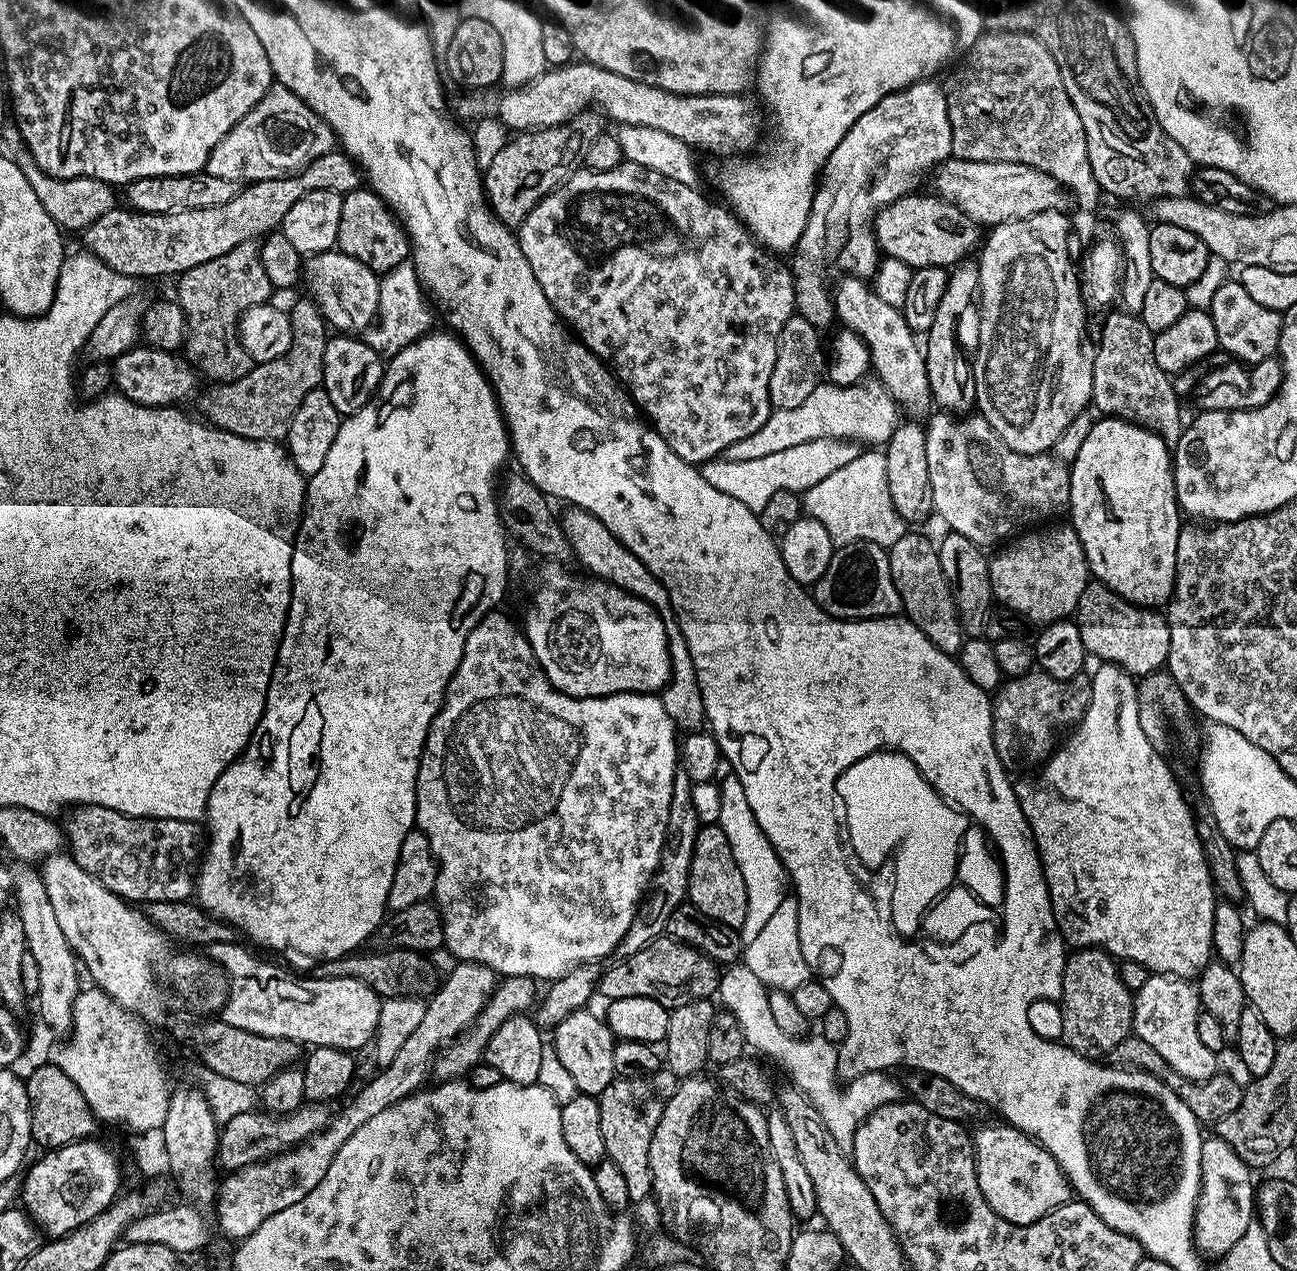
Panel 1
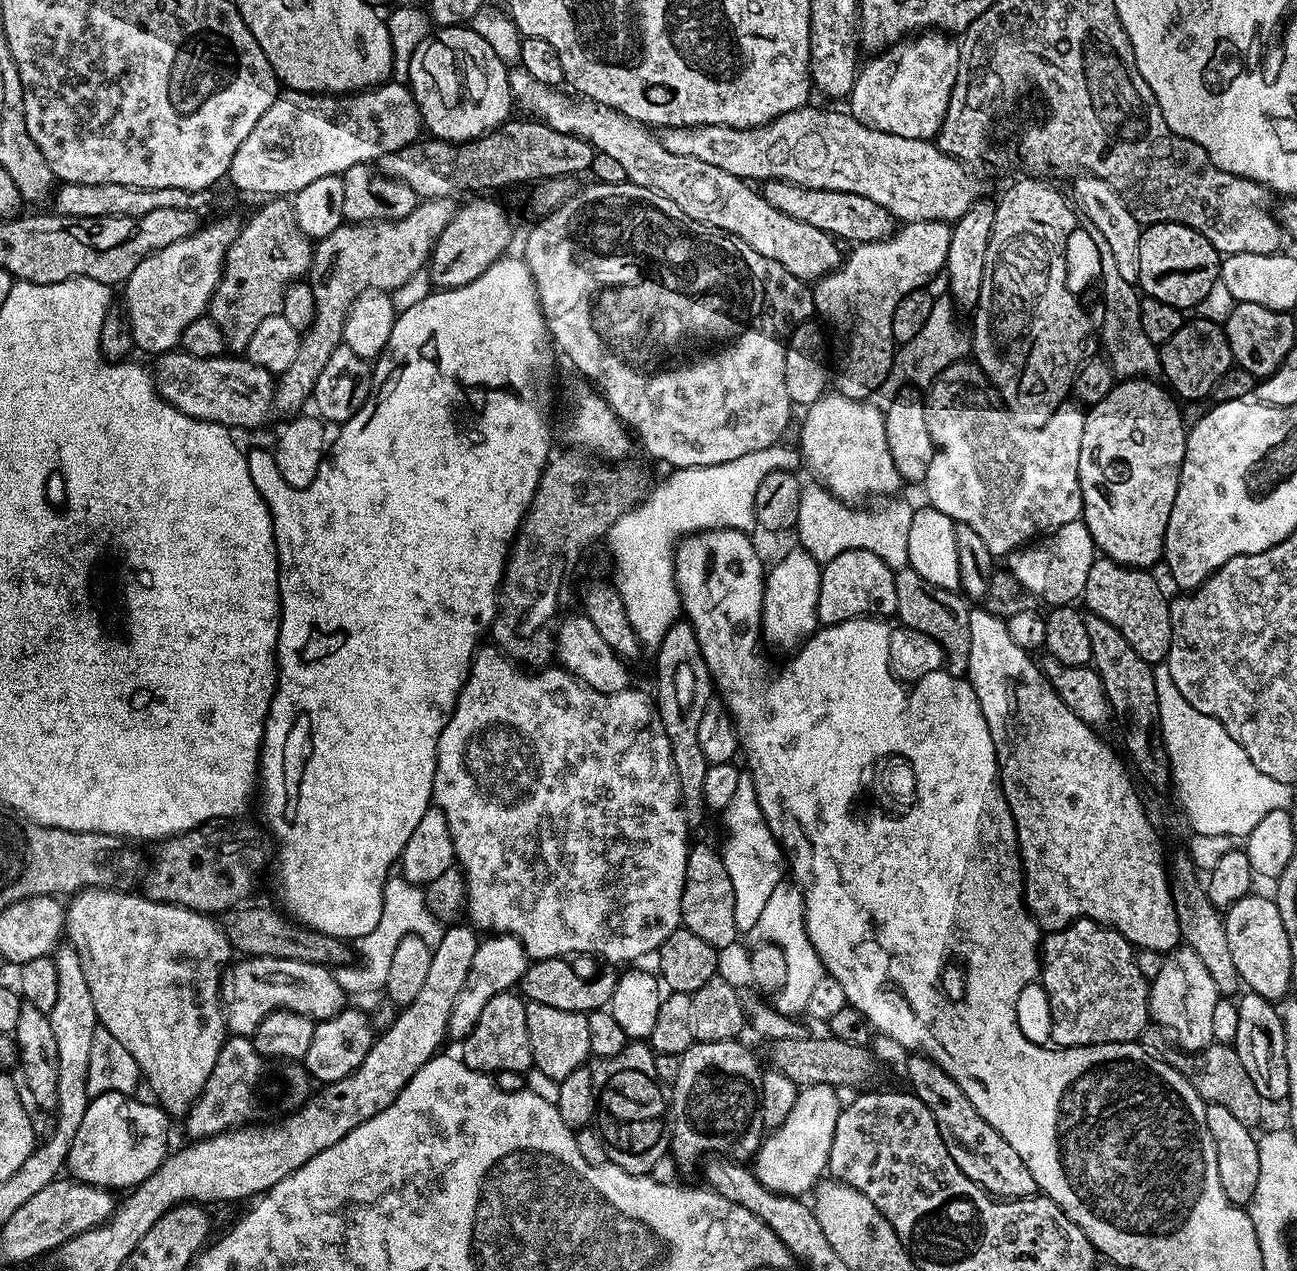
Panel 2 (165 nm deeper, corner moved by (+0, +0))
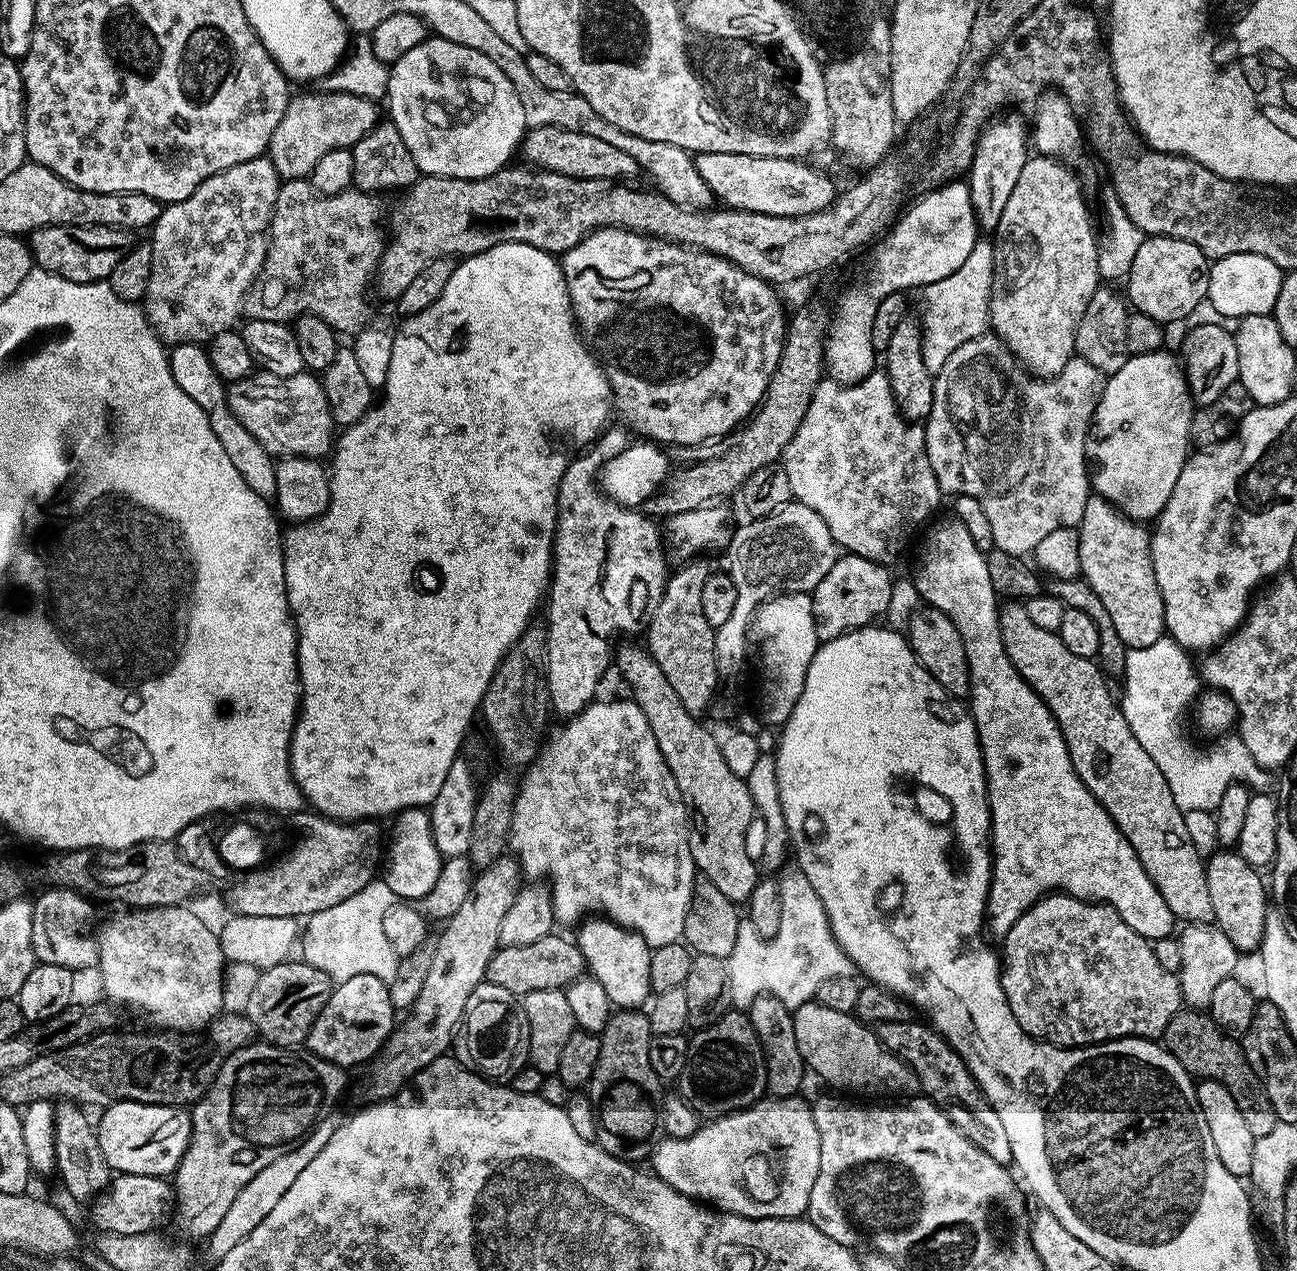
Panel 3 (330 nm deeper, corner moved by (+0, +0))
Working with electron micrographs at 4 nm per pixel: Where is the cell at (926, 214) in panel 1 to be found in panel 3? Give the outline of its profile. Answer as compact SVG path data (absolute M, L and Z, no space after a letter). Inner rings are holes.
M697 152L694 156L702 182L710 186L713 197L729 208L771 216L801 216L824 212L836 201L838 187L828 176L804 164L803 159L766 158L750 154Z

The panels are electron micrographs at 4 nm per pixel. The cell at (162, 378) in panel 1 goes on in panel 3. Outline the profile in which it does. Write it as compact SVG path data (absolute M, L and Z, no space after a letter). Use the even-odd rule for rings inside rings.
M256 370L246 378L231 381L227 390L228 409L262 442L269 456L309 456L311 460L320 460L333 451L338 425L332 418L323 383L313 373L305 370L279 376Z

